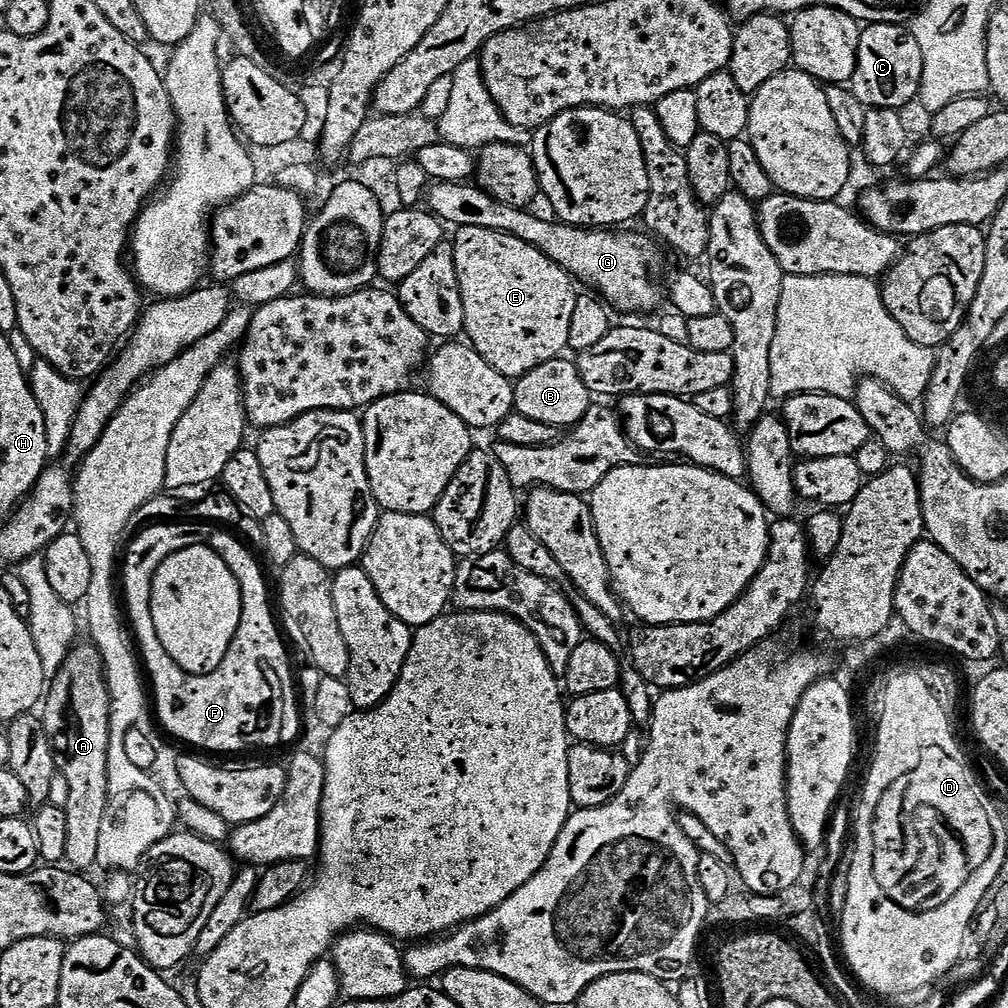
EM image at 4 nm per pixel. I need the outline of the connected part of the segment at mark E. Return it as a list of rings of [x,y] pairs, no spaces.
[[[466,226],[455,234],[457,236],[452,249],[462,294],[467,343],[482,358],[486,358],[486,362],[490,362],[494,370],[509,378],[525,376],[530,370],[557,359],[563,353],[560,351],[568,348],[570,318],[578,299],[573,277],[569,276],[565,268],[559,268],[546,254],[509,232],[482,230],[482,226]]]

